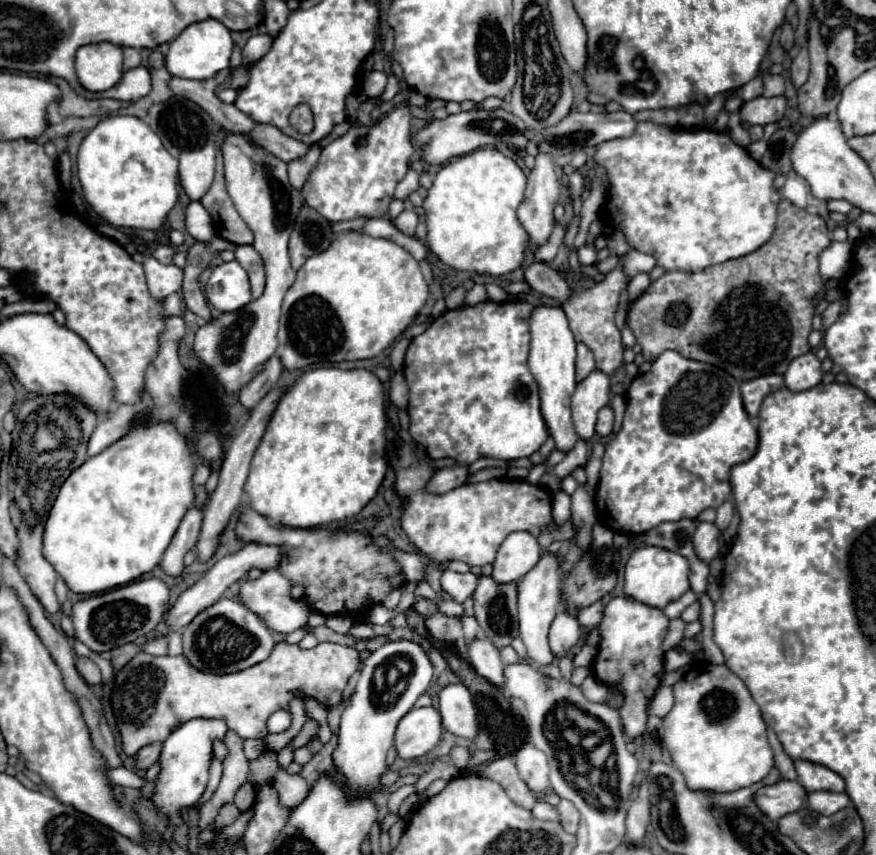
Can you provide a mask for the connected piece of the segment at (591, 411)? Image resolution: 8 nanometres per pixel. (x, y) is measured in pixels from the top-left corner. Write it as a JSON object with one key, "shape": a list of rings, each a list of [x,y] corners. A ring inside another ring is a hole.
{"shape":[[[594,371],[578,383],[572,395],[572,421],[580,439],[588,441],[596,433],[598,411],[610,401],[610,379],[602,371]]]}

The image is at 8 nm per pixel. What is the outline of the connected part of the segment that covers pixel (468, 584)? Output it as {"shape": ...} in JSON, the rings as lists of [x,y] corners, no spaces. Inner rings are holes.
{"shape":[[[444,571],[440,577],[442,589],[452,595],[454,601],[464,603],[476,589],[478,577],[474,573],[454,573],[454,571]]]}

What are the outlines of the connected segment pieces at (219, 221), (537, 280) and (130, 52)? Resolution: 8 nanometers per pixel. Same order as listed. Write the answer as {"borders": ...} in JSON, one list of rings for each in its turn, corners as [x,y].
{"borders":[[[[218,153],[216,159],[216,177],[210,187],[210,191],[200,199],[204,209],[212,217],[212,225],[218,233],[218,237],[234,243],[234,245],[246,245],[252,243],[252,231],[246,227],[238,211],[234,209],[228,193],[226,193],[226,183],[224,183],[224,163],[222,155]]],[[[532,263],[526,269],[524,279],[534,291],[552,297],[558,303],[564,303],[572,295],[572,289],[566,283],[564,275],[558,269],[554,269],[550,263]]],[[[124,47],[124,71],[130,71],[140,65],[140,51],[132,47]]]]}

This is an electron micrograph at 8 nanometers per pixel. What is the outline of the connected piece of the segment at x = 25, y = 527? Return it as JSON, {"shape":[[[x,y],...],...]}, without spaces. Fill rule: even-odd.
{"shape":[[[68,393],[56,395],[36,395],[24,401],[18,409],[18,421],[12,431],[12,451],[10,451],[10,517],[18,531],[18,553],[16,565],[20,575],[30,585],[34,597],[42,603],[48,613],[58,613],[60,603],[54,593],[56,569],[42,555],[42,535],[48,519],[48,509],[52,507],[60,485],[66,477],[80,467],[88,455],[86,445],[96,429],[98,413],[82,405],[80,399]]]}

